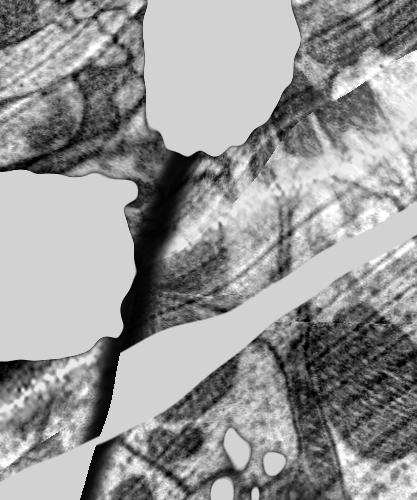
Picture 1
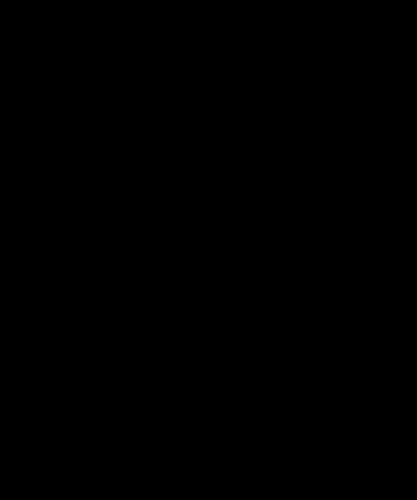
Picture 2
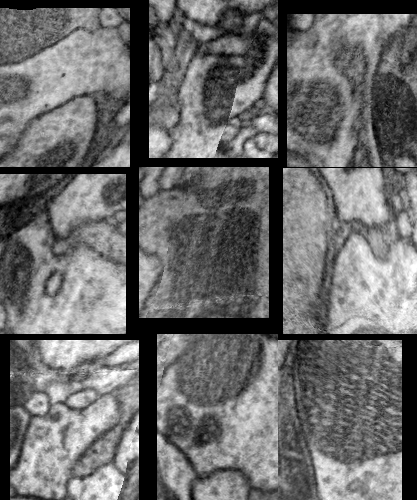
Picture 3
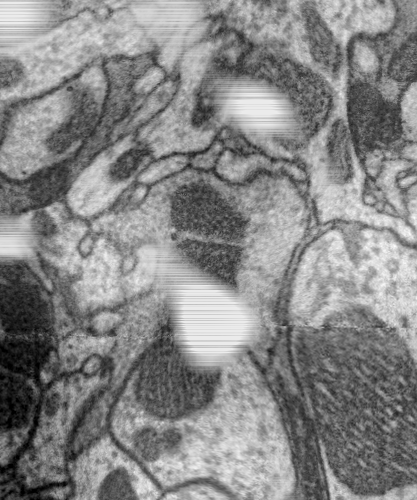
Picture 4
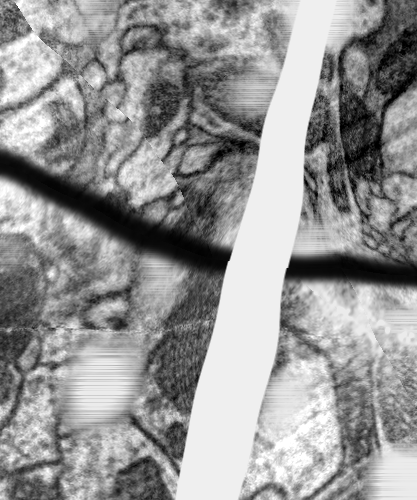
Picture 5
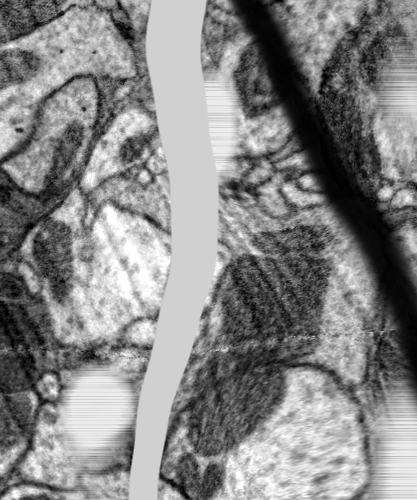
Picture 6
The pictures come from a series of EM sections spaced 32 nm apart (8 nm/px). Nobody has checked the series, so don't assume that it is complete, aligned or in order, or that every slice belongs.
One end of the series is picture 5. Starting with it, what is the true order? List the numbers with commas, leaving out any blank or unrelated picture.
5, 4, 1, 3, 6

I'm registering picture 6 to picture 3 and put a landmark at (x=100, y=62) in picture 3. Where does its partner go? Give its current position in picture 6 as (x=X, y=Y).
(x=94, y=42)

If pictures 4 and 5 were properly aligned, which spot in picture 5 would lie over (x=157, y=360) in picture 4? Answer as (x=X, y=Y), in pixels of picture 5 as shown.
(x=175, y=355)

